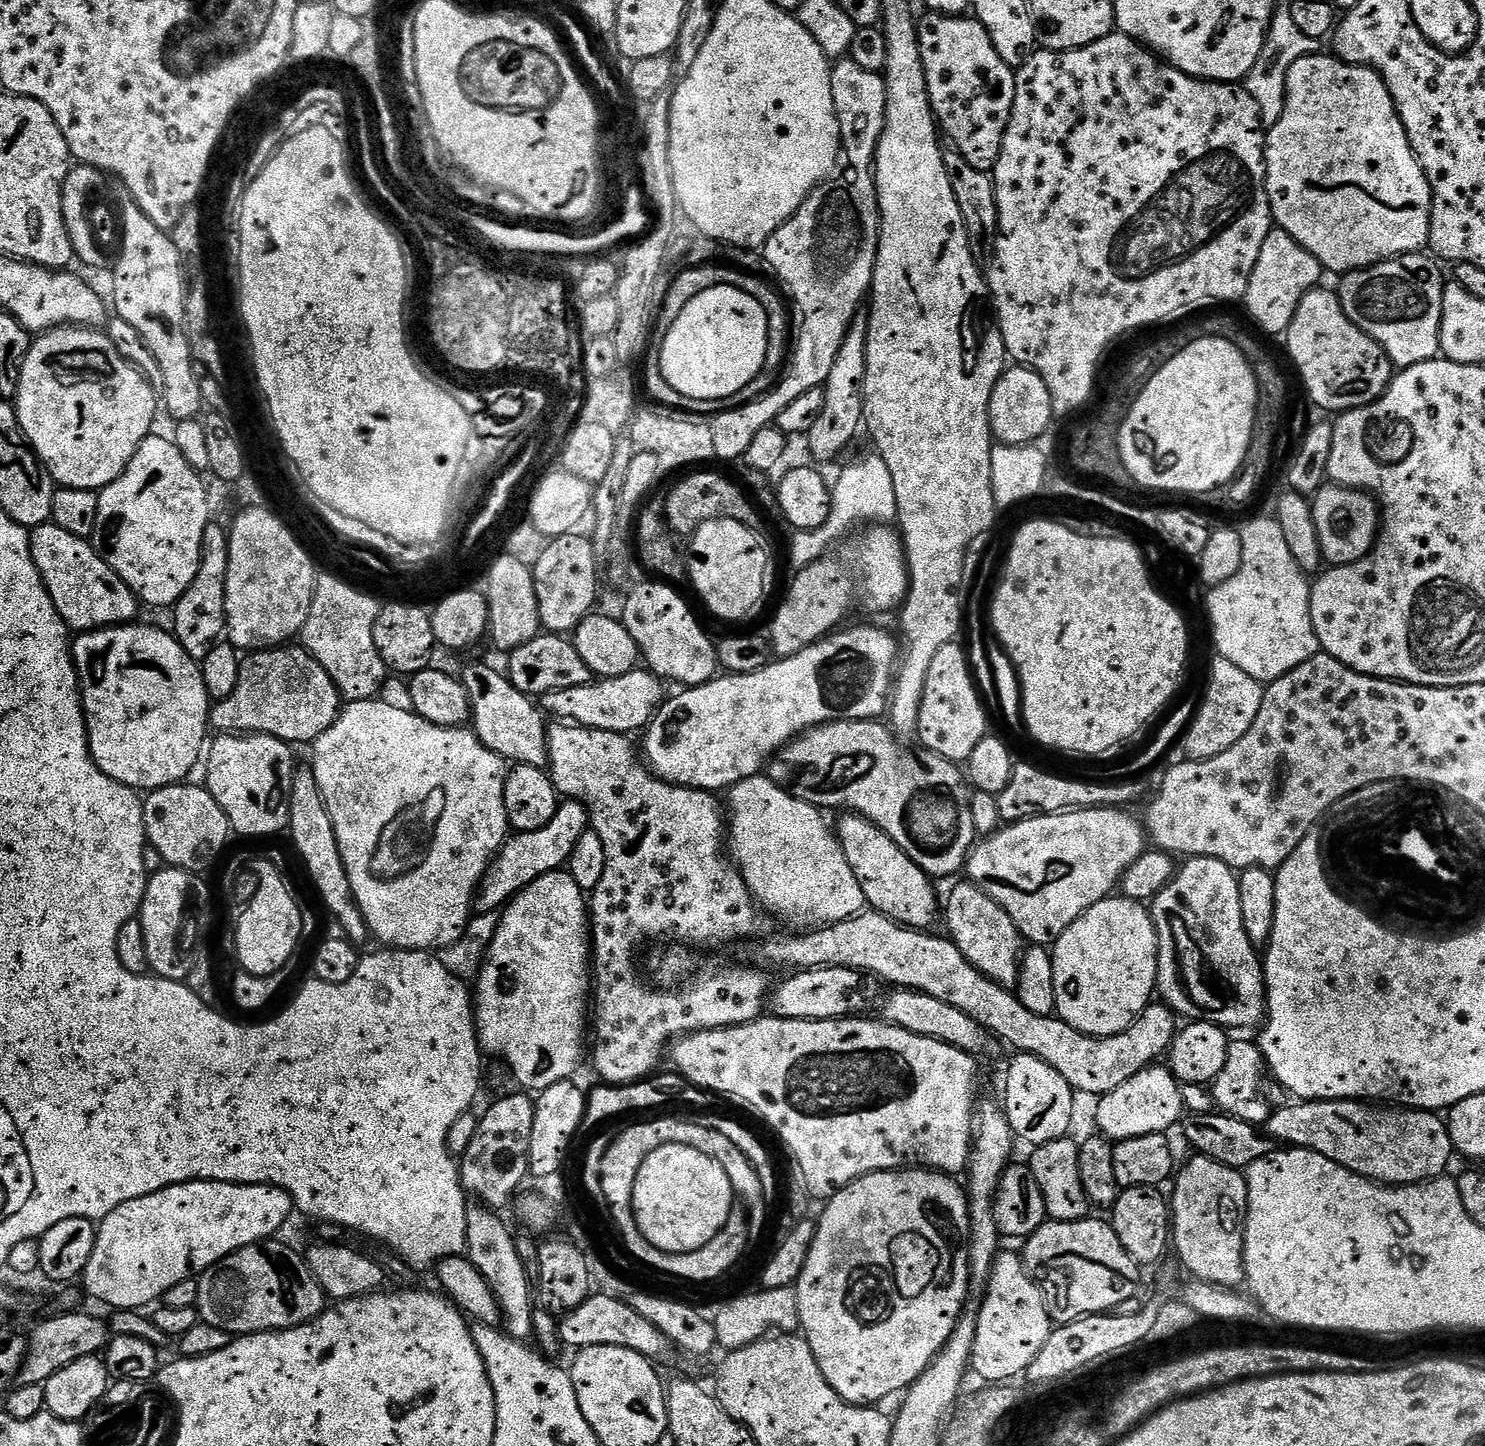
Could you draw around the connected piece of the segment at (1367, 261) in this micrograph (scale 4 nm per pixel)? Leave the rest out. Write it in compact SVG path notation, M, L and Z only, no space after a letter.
M1334 54L1324 55L1303 56L1290 66L1282 118L1266 132L1264 181L1275 227L1310 250L1321 269L1339 274L1357 272L1395 256L1423 253L1429 247L1432 191L1410 146L1394 98L1374 69L1347 64Z

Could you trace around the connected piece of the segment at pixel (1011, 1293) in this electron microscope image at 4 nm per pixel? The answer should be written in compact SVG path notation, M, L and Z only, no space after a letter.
M1001 1250L996 1254L996 1261L992 1267L992 1273L988 1279L988 1289L984 1292L982 1299L978 1304L978 1311L976 1314L976 1333L974 1334L974 1346L972 1347L972 1362L970 1367L982 1374L983 1378L986 1378L990 1382L1012 1382L1017 1378L1023 1377L1028 1371L1030 1362L1034 1362L1034 1358L1038 1358L1038 1350L1042 1350L1042 1346L1046 1346L1046 1338L1050 1338L1052 1329L1054 1327L1053 1317L1048 1316L1048 1304L1044 1301L1045 1289L1041 1287L1039 1283L1034 1279L1028 1267L1024 1264L1024 1257L1019 1251L1007 1252L1007 1250Z

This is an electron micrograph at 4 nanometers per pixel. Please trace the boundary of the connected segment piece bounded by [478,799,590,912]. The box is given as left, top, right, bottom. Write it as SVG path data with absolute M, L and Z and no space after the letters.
M565 799L559 805L546 826L529 832L516 832L496 853L495 860L490 865L490 871L485 874L478 889L478 908L484 912L503 909L530 882L542 878L542 874L561 871L567 865L570 854L574 854L574 846L578 846L578 838L589 831L590 821L588 810L577 800Z

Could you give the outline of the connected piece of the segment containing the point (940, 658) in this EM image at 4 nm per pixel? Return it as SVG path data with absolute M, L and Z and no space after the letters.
M953 642L942 646L934 657L934 663L930 665L930 674L926 674L926 690L922 694L922 710L918 714L918 737L927 751L933 752L953 762L966 762L970 754L974 754L974 746L982 742L989 735L988 728L989 713L981 695L977 692L977 685L973 679L970 667L969 653L964 650L960 642Z

